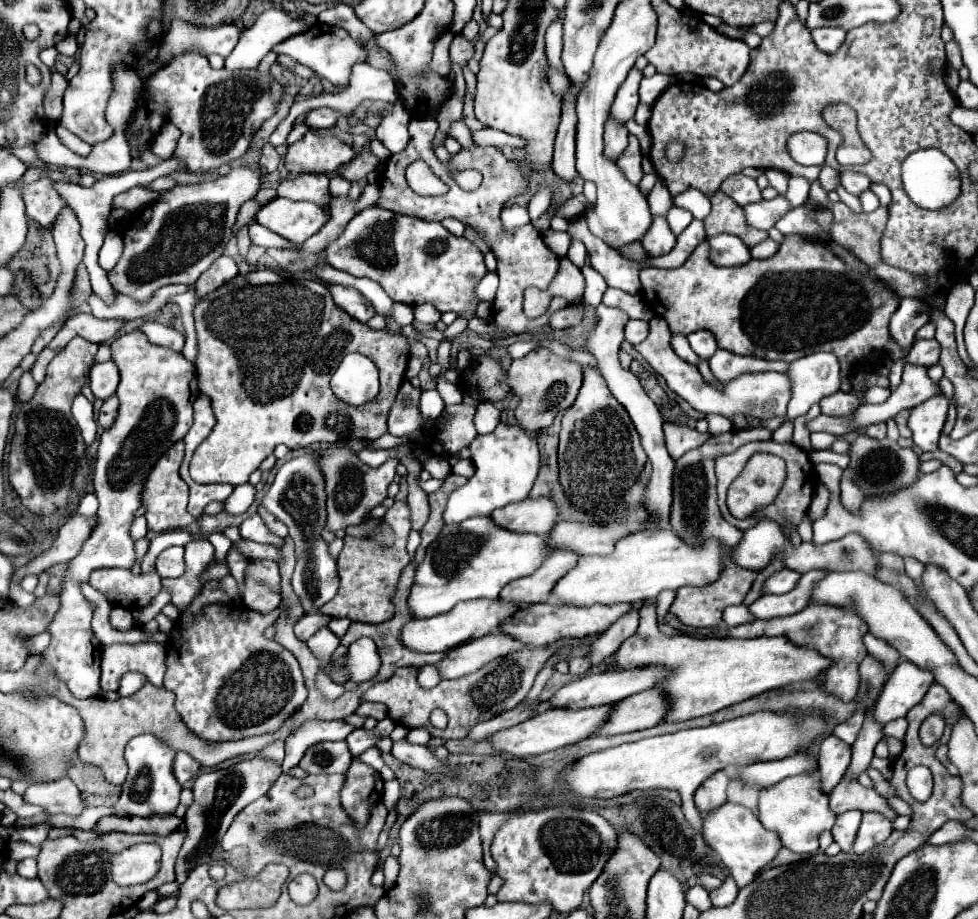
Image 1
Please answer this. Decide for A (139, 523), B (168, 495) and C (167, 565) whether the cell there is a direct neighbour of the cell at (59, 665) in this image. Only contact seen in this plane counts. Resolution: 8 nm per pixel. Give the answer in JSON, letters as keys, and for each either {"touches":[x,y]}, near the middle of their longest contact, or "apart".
{"A":{"touches":[129,530]},"B":{"touches":[152,466]},"C":"apart"}

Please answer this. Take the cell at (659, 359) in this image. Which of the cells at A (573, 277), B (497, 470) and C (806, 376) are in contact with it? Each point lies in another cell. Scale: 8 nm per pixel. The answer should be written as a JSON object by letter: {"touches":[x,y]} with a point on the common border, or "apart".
{"A":"apart","B":"apart","C":{"touches":[790,392]}}

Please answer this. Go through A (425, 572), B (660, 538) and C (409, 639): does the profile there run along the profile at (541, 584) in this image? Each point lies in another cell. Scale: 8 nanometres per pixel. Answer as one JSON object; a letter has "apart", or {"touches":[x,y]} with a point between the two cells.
{"A":{"touches":[522,576]},"B":{"touches":[560,578]},"C":{"touches":[511,602]}}

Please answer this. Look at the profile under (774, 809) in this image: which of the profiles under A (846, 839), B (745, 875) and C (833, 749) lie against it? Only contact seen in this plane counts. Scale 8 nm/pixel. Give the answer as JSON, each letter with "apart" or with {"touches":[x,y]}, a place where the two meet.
{"A":{"touches":[834,823]},"B":{"touches":[773,831]},"C":{"touches":[821,780]}}

